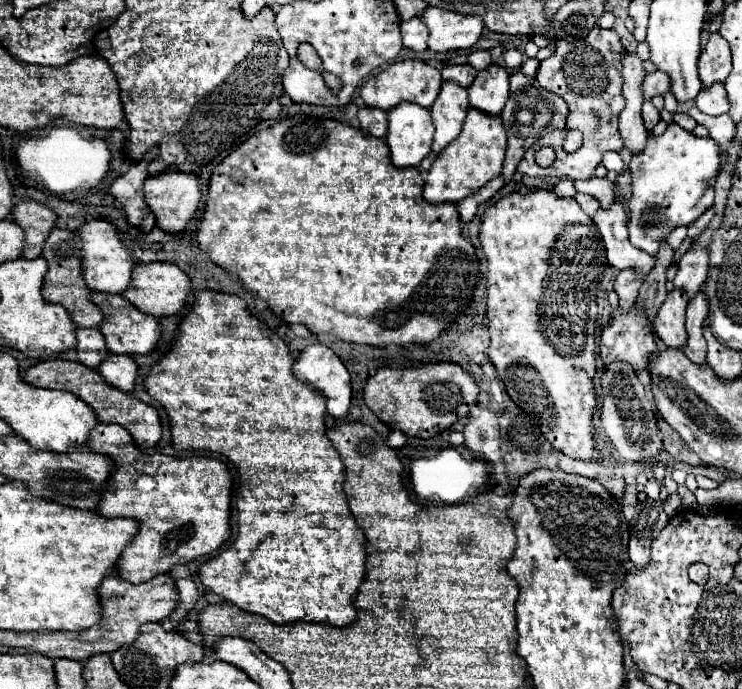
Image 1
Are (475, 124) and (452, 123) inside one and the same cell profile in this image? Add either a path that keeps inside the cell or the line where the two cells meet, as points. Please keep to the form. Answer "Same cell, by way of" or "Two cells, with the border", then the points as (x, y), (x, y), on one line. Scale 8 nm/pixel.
Two cells, with the border (438, 155), (453, 140), (459, 137), (470, 108)

